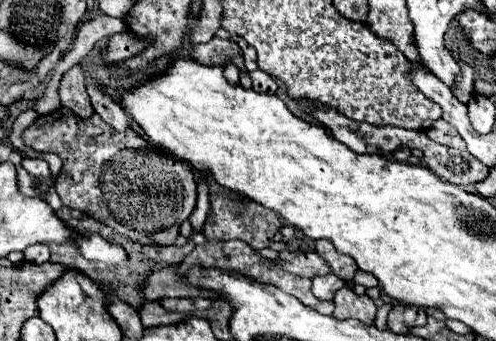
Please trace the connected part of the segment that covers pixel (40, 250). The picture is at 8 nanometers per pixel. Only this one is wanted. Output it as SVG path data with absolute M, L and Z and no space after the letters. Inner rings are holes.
M37 243L37 245L29 247L23 255L25 255L25 259L31 261L31 263L45 263L45 261L49 259L49 247Z

